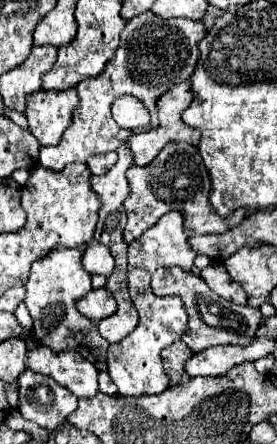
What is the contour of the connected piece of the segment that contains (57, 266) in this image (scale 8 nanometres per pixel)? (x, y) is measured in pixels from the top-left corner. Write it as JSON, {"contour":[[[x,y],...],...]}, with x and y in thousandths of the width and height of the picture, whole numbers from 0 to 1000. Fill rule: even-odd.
{"contour":[[[217,552],[209,561],[195,561],[195,570],[181,570],[181,579],[152,579],[152,588],[123,588],[108,628],[94,637],[87,682],[123,718],[123,750],[159,782],[181,782],[195,791],[274,786],[368,836],[383,831],[390,773],[361,759],[347,727],[289,709],[274,696],[274,678],[332,651],[325,615],[296,601],[303,561],[310,552],[267,561],[238,561],[231,552]]]}

